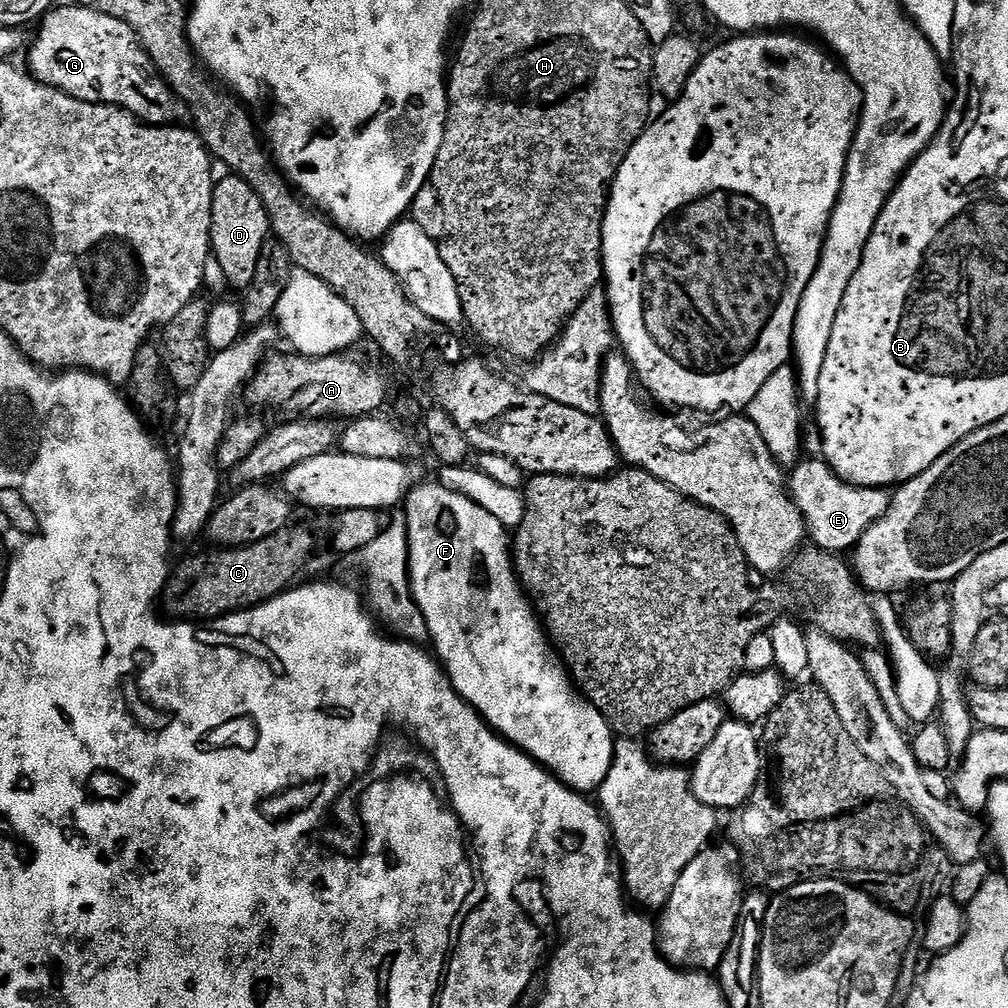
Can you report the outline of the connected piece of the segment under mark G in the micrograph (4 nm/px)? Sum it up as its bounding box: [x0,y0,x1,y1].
[27,6,182,126]

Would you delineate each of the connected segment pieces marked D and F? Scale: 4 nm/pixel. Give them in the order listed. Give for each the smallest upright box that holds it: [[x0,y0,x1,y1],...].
[[211,174,270,290],[402,482,614,794]]

